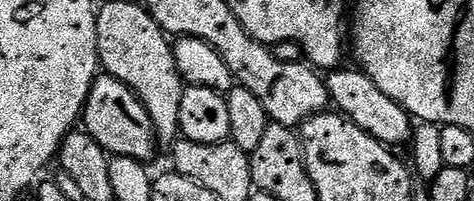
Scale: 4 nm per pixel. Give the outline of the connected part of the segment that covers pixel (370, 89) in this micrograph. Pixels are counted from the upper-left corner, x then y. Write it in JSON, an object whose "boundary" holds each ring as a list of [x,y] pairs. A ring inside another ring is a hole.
{"boundary":[[[355,66],[347,67],[340,67],[326,77],[325,83],[330,103],[348,120],[361,126],[365,134],[369,134],[388,148],[399,150],[402,144],[403,147],[410,145],[415,137],[415,124],[410,114],[397,102],[393,102],[393,98],[389,98],[389,94],[385,94],[385,90],[381,90],[381,86],[377,86],[377,82],[373,82],[373,78],[369,78],[366,72]]]}

